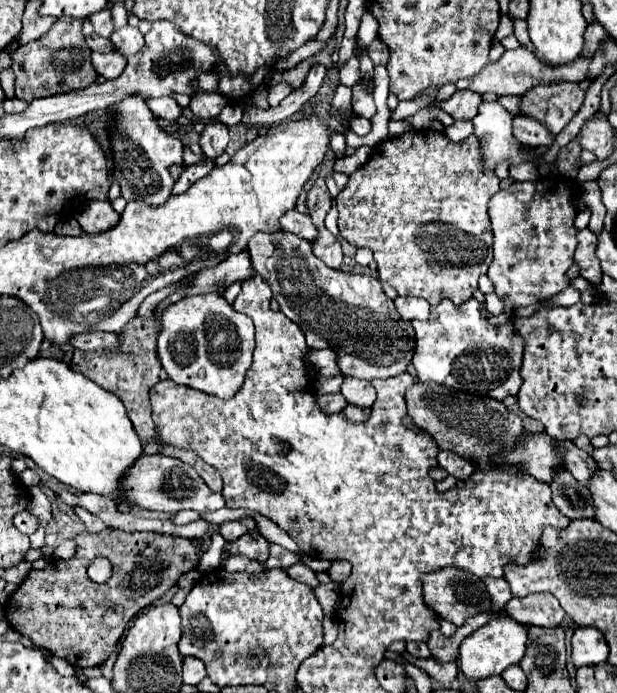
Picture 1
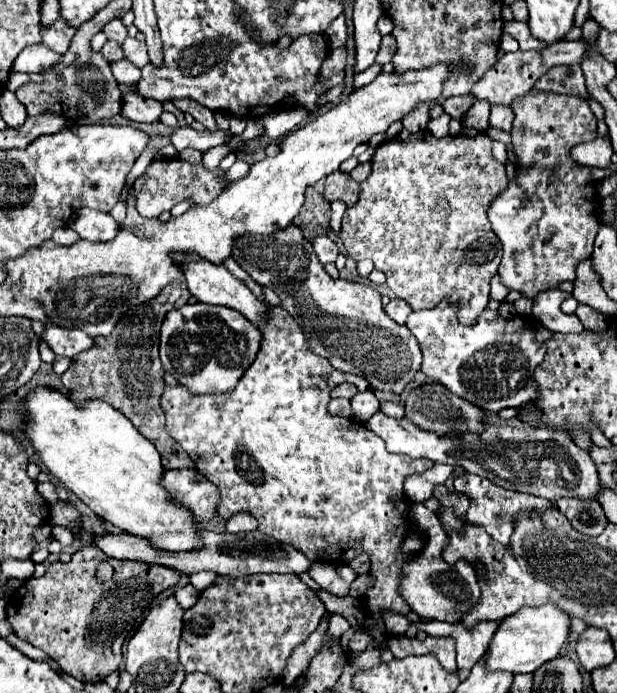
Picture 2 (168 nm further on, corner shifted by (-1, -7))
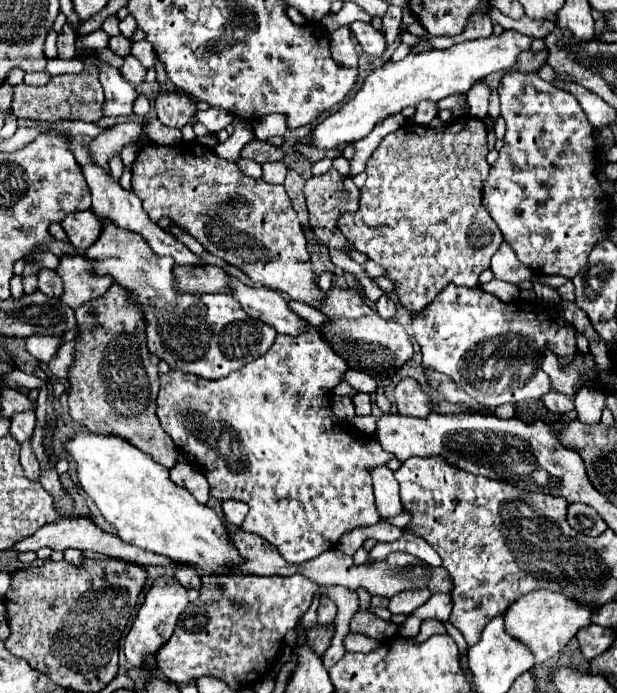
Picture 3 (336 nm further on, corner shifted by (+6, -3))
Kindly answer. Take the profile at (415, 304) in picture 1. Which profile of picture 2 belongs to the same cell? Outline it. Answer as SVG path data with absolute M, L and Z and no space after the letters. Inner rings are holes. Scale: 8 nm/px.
M392 299L392 301L384 307L384 311L388 313L390 319L394 319L394 321L400 323L400 325L404 325L404 323L406 323L406 317L412 313L412 309L410 309L402 299Z

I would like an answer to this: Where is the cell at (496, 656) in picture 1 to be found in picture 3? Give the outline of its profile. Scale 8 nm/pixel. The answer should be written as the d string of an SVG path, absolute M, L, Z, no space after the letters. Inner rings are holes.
M541 589L541 591L527 593L519 601L515 601L505 611L503 619L505 619L505 631L517 641L521 641L525 647L529 647L535 657L535 665L539 665L551 659L553 655L557 655L575 637L575 633L581 627L591 623L589 615L591 615L589 607L583 607L577 601L569 601L567 597L561 597L561 593Z

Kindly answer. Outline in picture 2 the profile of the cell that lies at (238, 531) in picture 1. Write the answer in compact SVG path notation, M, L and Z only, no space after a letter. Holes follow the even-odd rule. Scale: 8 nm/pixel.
M236 513L226 521L226 531L228 533L242 533L242 531L252 531L258 527L258 521L250 513Z

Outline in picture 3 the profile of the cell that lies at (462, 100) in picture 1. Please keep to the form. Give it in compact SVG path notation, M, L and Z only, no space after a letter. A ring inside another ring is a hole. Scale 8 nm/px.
M477 83L477 85L473 85L473 89L467 91L467 105L469 105L469 115L471 117L477 117L477 119L487 117L489 95L491 95L491 91L483 83Z

